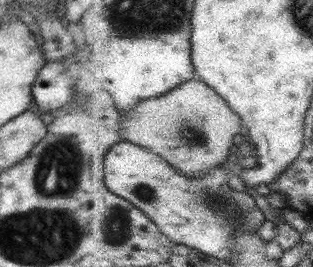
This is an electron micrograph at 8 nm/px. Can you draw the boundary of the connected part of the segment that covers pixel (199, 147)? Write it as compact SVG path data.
M200 78L185 82L170 93L149 98L122 116L125 140L164 156L189 178L203 178L223 167L242 132L244 122L230 102Z

